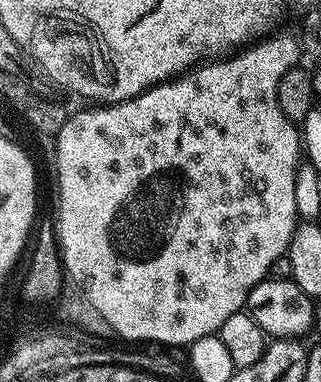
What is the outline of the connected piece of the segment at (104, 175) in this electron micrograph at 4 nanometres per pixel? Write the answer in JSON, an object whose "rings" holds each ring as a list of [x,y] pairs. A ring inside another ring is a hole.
{"rings":[[[267,37],[260,40],[249,48],[235,53],[233,56],[225,57],[223,60],[212,60],[207,64],[199,65],[197,68],[179,76],[171,78],[169,82],[162,82],[158,86],[153,86],[151,90],[145,90],[143,94],[137,94],[135,98],[129,98],[123,102],[113,104],[102,104],[98,110],[82,110],[79,114],[71,113],[66,122],[58,129],[56,141],[58,141],[58,216],[56,215],[56,241],[62,256],[62,264],[69,281],[92,300],[92,308],[108,320],[111,331],[119,339],[132,342],[135,344],[161,344],[166,348],[175,348],[174,346],[189,347],[191,342],[200,340],[209,334],[217,334],[218,329],[228,320],[228,316],[243,313],[248,296],[256,284],[260,284],[270,274],[272,264],[279,256],[287,253],[290,248],[290,241],[294,235],[294,230],[299,224],[298,209],[296,208],[296,172],[300,165],[300,130],[284,112],[280,112],[280,104],[276,100],[276,88],[280,88],[280,76],[288,72],[294,66],[299,65],[298,59],[298,42],[294,38],[274,38]]]}

